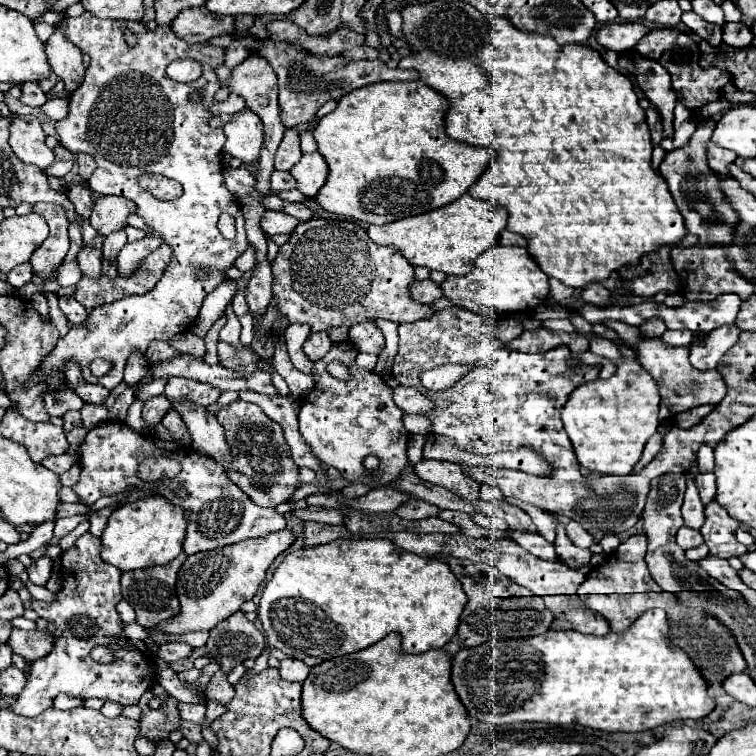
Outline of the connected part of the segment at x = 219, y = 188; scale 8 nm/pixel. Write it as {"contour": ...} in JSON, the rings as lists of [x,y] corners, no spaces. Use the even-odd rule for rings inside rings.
{"contour":[[[89,12],[79,18],[65,16],[63,32],[91,56],[91,64],[85,72],[85,80],[69,98],[69,116],[55,124],[57,136],[67,150],[87,152],[95,158],[97,170],[89,178],[89,188],[97,194],[113,194],[131,200],[135,204],[135,214],[141,216],[165,244],[173,246],[173,258],[151,292],[91,308],[87,322],[69,328],[69,332],[59,338],[53,354],[43,358],[25,386],[35,386],[57,374],[61,376],[65,374],[65,362],[75,362],[85,382],[113,390],[123,382],[123,370],[133,352],[145,354],[153,340],[169,340],[175,334],[187,332],[205,296],[227,280],[225,270],[231,268],[249,246],[241,206],[223,184],[223,164],[219,160],[225,144],[223,130],[215,130],[207,124],[211,118],[207,108],[215,102],[213,94],[219,90],[213,68],[223,64],[225,52],[211,44],[187,44],[177,38],[169,26],[149,30],[143,22],[101,20]],[[123,28],[129,28],[137,36],[139,42],[135,48],[125,44]],[[181,58],[201,62],[203,76],[189,84],[171,80],[165,68],[169,62]],[[197,90],[203,94],[201,100],[189,100],[189,94]],[[143,172],[157,172],[177,180],[185,190],[183,196],[171,202],[153,198],[139,186],[139,176]],[[223,212],[237,218],[237,236],[233,240],[225,240],[217,230],[217,220]],[[95,358],[111,360],[111,372],[101,378],[93,376],[89,364]]]}

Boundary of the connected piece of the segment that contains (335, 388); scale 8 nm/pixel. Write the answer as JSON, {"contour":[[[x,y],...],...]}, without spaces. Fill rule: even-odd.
{"contour":[[[337,342],[331,350],[317,362],[313,362],[315,384],[311,392],[303,398],[299,408],[299,430],[305,442],[309,442],[313,454],[321,458],[327,466],[337,468],[343,478],[353,482],[363,482],[371,488],[387,482],[395,482],[407,468],[407,442],[409,434],[403,428],[403,412],[393,402],[393,390],[383,382],[381,376],[369,372],[355,364],[359,350],[351,342]],[[331,360],[341,360],[351,368],[353,380],[339,382],[325,372],[325,364]],[[375,454],[379,458],[379,468],[375,472],[365,470],[363,458]]]}

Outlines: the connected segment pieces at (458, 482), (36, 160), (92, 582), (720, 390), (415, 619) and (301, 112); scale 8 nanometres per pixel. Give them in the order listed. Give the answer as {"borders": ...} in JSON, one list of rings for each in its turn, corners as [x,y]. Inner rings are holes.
{"borders":[[[[421,460],[413,466],[415,474],[431,484],[443,486],[451,490],[453,494],[465,498],[465,500],[477,500],[479,498],[479,482],[473,480],[463,472],[461,466],[453,462],[437,462],[437,460]]],[[[17,116],[11,122],[9,144],[19,160],[35,164],[41,170],[53,164],[53,150],[45,146],[45,132],[35,116]]],[[[89,532],[83,534],[75,542],[73,548],[69,548],[69,550],[65,550],[61,554],[61,572],[63,572],[65,582],[63,582],[63,588],[57,592],[57,600],[49,602],[49,604],[39,602],[39,600],[31,602],[33,610],[39,616],[47,618],[49,630],[55,634],[55,650],[53,650],[53,654],[49,654],[49,658],[41,658],[41,662],[31,664],[31,672],[27,676],[27,684],[25,684],[23,692],[9,706],[15,714],[19,714],[19,716],[39,716],[43,710],[53,706],[55,696],[61,694],[61,692],[65,692],[69,696],[81,696],[81,698],[105,698],[105,700],[113,700],[113,702],[119,702],[123,706],[129,706],[129,704],[137,704],[139,698],[155,682],[155,674],[149,668],[151,658],[147,654],[143,654],[141,650],[125,650],[125,648],[117,646],[115,640],[113,640],[115,634],[121,634],[121,618],[119,618],[119,614],[115,610],[115,604],[123,598],[121,590],[119,590],[121,570],[101,562],[99,554],[101,554],[101,540],[93,538]],[[95,646],[105,646],[105,648],[111,646],[109,650],[113,650],[115,660],[111,664],[93,662],[89,652]]],[[[645,338],[637,344],[625,344],[631,348],[639,360],[639,364],[653,376],[661,392],[661,420],[669,420],[679,412],[691,410],[703,404],[719,404],[725,398],[727,386],[722,376],[715,370],[701,371],[689,362],[689,346],[669,346],[659,338]]],[[[387,538],[335,540],[323,546],[301,548],[283,558],[283,562],[275,568],[273,578],[261,592],[257,618],[267,636],[267,648],[256,659],[255,668],[248,670],[247,674],[259,673],[269,667],[271,648],[277,648],[285,656],[297,658],[307,666],[315,666],[323,660],[363,650],[379,642],[389,632],[397,632],[401,636],[401,650],[405,654],[421,654],[431,648],[443,648],[455,636],[459,614],[465,604],[467,596],[463,586],[445,562],[401,552]]],[[[257,42],[253,52],[261,54],[269,60],[277,74],[277,94],[281,108],[281,122],[285,128],[295,128],[299,124],[309,122],[315,112],[329,100],[339,100],[343,94],[357,90],[367,84],[383,82],[383,80],[414,81],[419,79],[416,70],[391,69],[383,62],[345,62],[345,58],[313,58],[313,54],[301,54],[301,50],[285,50],[285,46],[269,46],[269,42]]]]}

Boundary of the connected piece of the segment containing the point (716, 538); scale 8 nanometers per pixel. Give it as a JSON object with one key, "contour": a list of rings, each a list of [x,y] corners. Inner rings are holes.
{"contour":[[[711,500],[705,506],[705,524],[701,526],[701,534],[705,538],[705,544],[709,546],[711,556],[731,558],[745,554],[747,548],[735,540],[735,532],[739,528],[741,524],[731,518],[727,510],[717,504],[717,500]]]}

